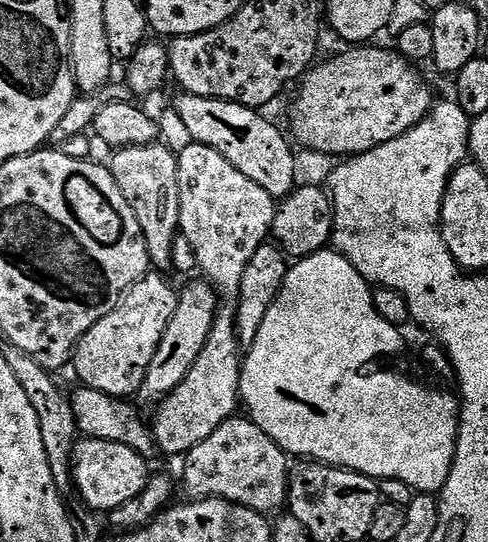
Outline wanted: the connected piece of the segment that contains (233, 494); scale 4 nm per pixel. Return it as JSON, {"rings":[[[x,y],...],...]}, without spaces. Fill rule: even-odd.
{"rings":[[[242,416],[226,419],[206,436],[206,440],[202,440],[202,444],[189,451],[183,462],[184,490],[189,497],[198,500],[221,498],[265,516],[285,509],[290,477],[289,455],[254,421],[252,428],[242,428]]]}

